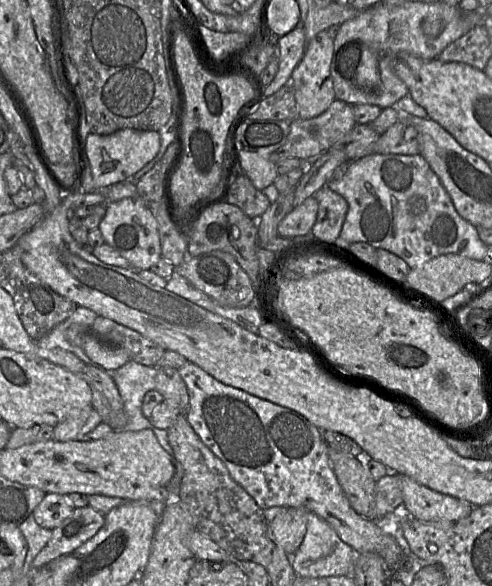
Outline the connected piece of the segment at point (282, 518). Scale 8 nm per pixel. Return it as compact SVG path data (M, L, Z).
M273 507L265 511L275 543L287 555L295 553L307 531L307 514L313 512L291 507Z

